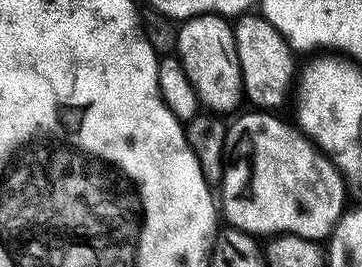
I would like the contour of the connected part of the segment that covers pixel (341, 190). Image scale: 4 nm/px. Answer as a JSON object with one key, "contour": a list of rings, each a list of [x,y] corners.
{"contour":[[[252,112],[256,114],[244,114],[241,118],[231,119],[226,136],[226,165],[224,167],[224,180],[222,191],[224,190],[224,202],[222,198],[222,218],[224,218],[229,227],[245,230],[246,233],[253,236],[279,236],[281,234],[297,234],[303,238],[313,240],[324,240],[336,229],[336,223],[340,221],[340,215],[345,213],[344,198],[346,199],[346,187],[344,178],[336,171],[336,166],[330,159],[317,148],[312,139],[306,137],[295,125],[287,126],[282,119],[276,118],[272,112]]]}

